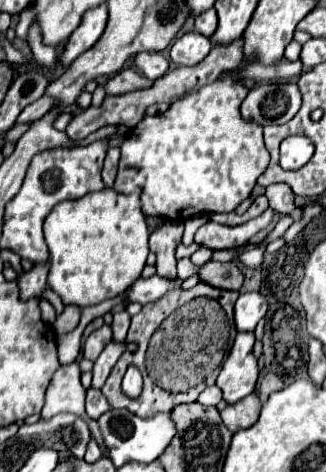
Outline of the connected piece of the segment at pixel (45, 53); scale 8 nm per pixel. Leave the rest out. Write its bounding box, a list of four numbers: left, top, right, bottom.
[28,26,56,66]

